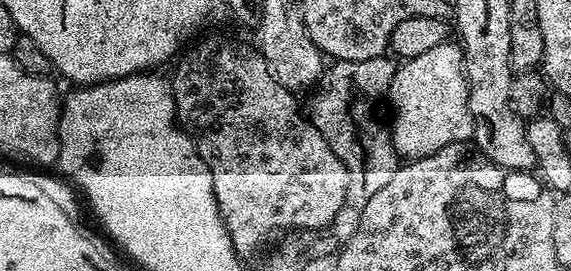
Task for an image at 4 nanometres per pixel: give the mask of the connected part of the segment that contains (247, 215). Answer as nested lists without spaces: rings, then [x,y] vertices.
[[[209,37],[206,41],[199,42],[194,49],[188,49],[186,48],[180,54],[179,60],[176,62],[178,65],[173,69],[173,77],[171,76],[173,100],[171,104],[177,114],[181,128],[193,140],[197,153],[205,160],[205,164],[211,171],[213,186],[215,187],[215,199],[227,231],[231,235],[233,250],[239,255],[253,253],[268,237],[273,237],[280,229],[289,229],[292,225],[297,229],[317,229],[316,231],[324,230],[332,225],[335,218],[341,214],[341,208],[347,195],[347,187],[349,186],[347,167],[339,159],[339,155],[335,155],[335,151],[327,143],[327,139],[323,139],[323,135],[317,130],[316,124],[310,118],[308,121],[301,114],[301,109],[297,106],[296,99],[293,98],[296,96],[277,82],[265,58],[254,46],[252,49],[251,46],[244,45],[241,41],[232,41],[229,37]]]

